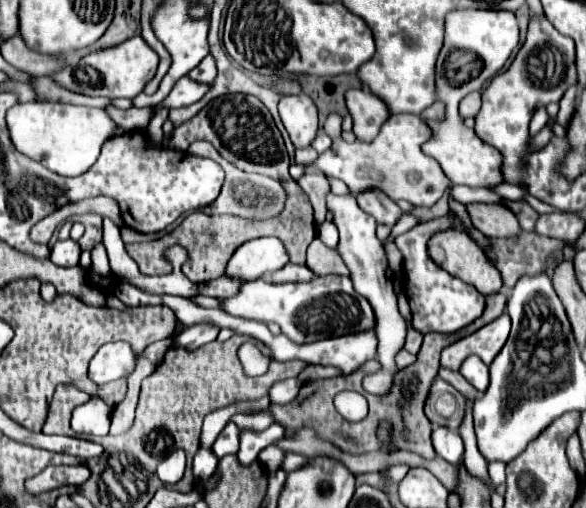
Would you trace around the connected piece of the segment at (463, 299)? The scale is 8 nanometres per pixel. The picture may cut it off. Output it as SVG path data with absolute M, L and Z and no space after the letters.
M447 213L443 217L419 223L407 233L395 237L395 245L403 255L403 275L405 275L403 281L405 281L405 293L409 299L409 307L413 313L413 325L421 333L429 333L429 331L455 333L467 327L469 323L473 323L483 313L483 307L485 307L485 299L481 299L481 295L475 289L469 289L467 283L451 277L447 271L437 267L427 253L427 243L431 235L453 229L455 227L453 221L455 221L455 215Z

